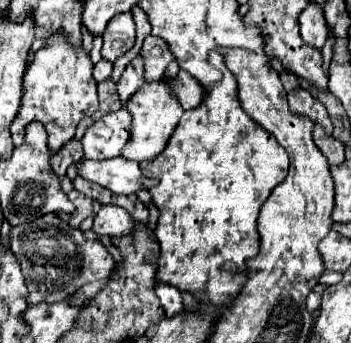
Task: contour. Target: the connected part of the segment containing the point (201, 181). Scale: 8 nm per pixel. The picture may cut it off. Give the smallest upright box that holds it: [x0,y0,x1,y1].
[141,70,289,304]

